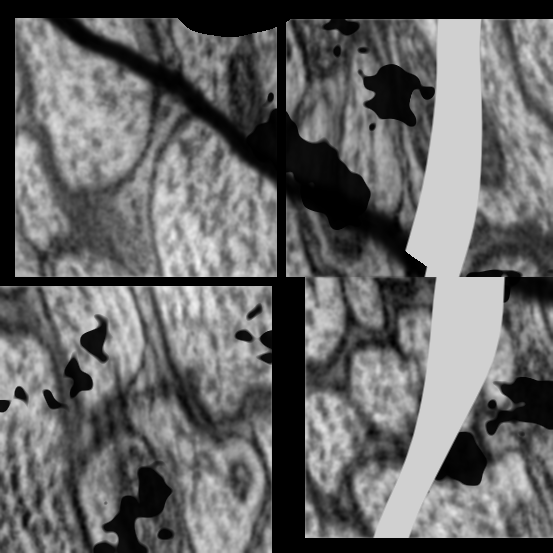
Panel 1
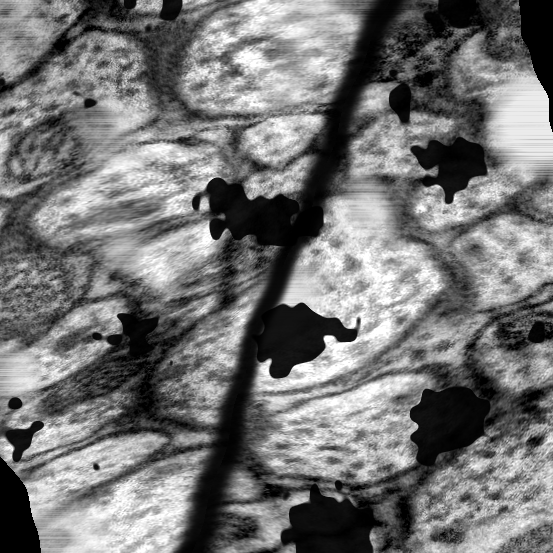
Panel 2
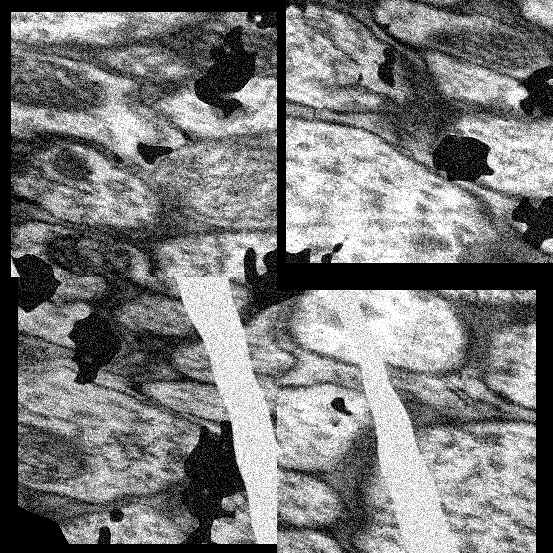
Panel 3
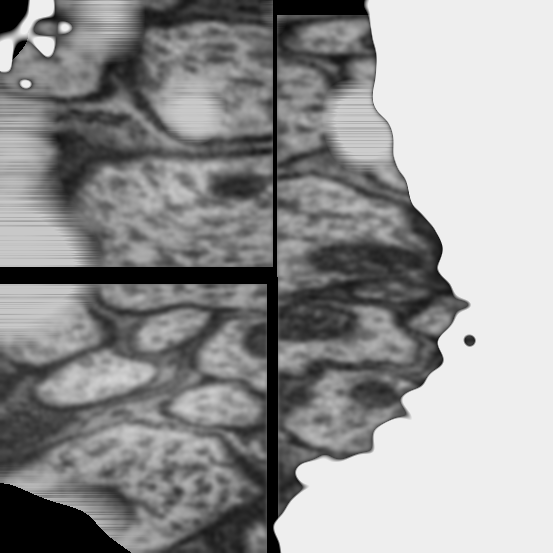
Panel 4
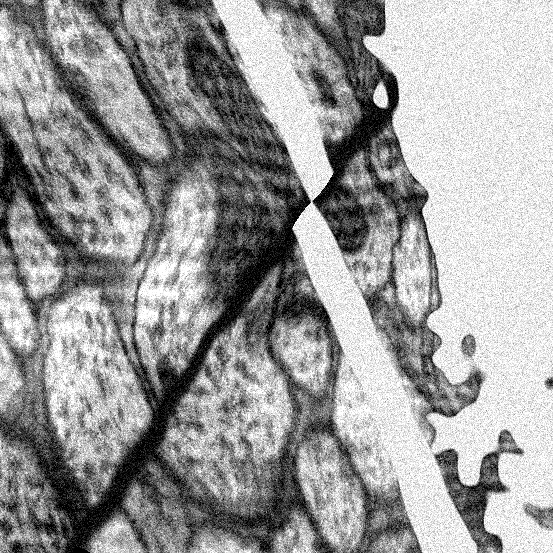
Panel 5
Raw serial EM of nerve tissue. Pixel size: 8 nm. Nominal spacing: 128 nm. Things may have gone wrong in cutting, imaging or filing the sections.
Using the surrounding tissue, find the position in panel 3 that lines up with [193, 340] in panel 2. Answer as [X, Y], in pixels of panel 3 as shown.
[147, 32]

